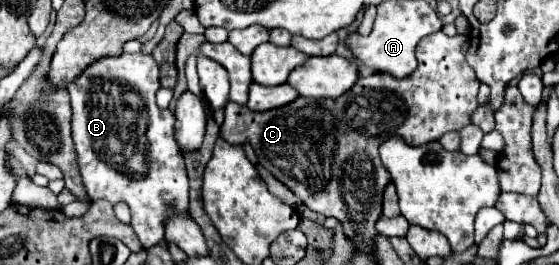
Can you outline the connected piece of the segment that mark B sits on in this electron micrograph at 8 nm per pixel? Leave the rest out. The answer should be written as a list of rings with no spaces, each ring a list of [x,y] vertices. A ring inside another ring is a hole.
[[[122,53],[118,57],[100,59],[68,85],[72,99],[72,139],[88,197],[92,201],[106,199],[112,205],[126,203],[132,211],[134,231],[144,249],[150,249],[162,241],[162,221],[168,213],[188,213],[188,177],[174,137],[174,115],[156,105],[154,95],[158,89],[158,65],[154,63],[152,55],[142,53]]]

